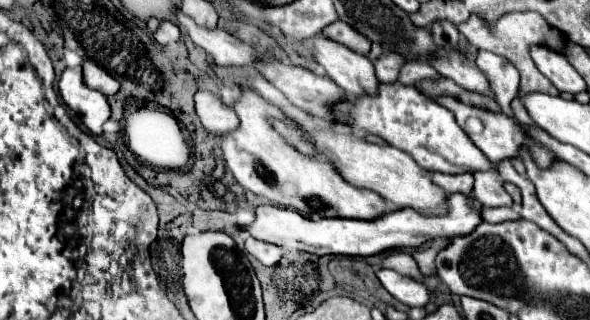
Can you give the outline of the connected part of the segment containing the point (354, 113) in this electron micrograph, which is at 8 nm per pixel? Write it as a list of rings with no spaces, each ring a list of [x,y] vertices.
[[[398,81],[378,83],[376,95],[360,95],[356,99],[348,99],[348,103],[336,103],[332,111],[336,111],[334,125],[346,127],[352,133],[364,131],[378,135],[388,145],[412,155],[412,159],[428,171],[458,175],[492,169],[492,163],[486,159],[486,155],[472,143],[472,139],[468,139],[468,135],[456,123],[452,111],[420,93],[416,87],[400,85]]]

